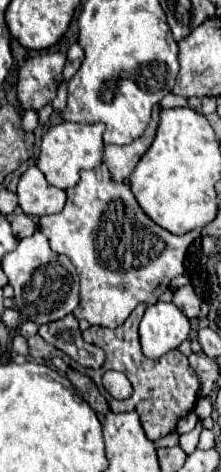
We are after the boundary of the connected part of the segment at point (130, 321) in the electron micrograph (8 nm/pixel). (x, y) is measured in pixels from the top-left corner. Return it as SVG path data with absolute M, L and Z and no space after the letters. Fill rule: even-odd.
M140 303L132 313L130 317L126 319L124 325L116 327L116 329L104 329L104 327L90 327L84 331L84 341L88 343L94 343L98 345L104 353L106 353L106 361L100 369L86 369L78 363L74 363L72 359L68 359L64 353L60 353L58 349L54 349L54 345L46 343L40 335L34 335L28 339L28 347L30 347L30 355L34 359L42 359L42 361L50 361L54 357L64 357L66 361L70 361L70 367L78 369L80 373L88 375L100 389L100 393L106 397L110 409L114 413L126 413L126 411L136 411L140 415L140 421L142 421L142 429L144 433L148 435L150 441L156 441L164 435L168 435L170 431L176 429L176 423L178 419L182 419L184 415L190 413L190 409L194 409L194 403L196 403L196 397L198 397L198 391L200 391L200 383L198 383L198 377L196 377L196 371L190 367L190 361L186 355L182 355L180 351L170 351L166 353L164 357L160 357L158 361L152 361L148 357L144 357L142 349L140 349L140 339L138 339L138 325L140 325L140 319L144 315L144 311L148 309L146 303ZM106 371L122 371L126 373L128 381L132 383L134 387L134 393L120 401L120 399L114 399L112 395L106 393L106 389L102 387L102 375Z

